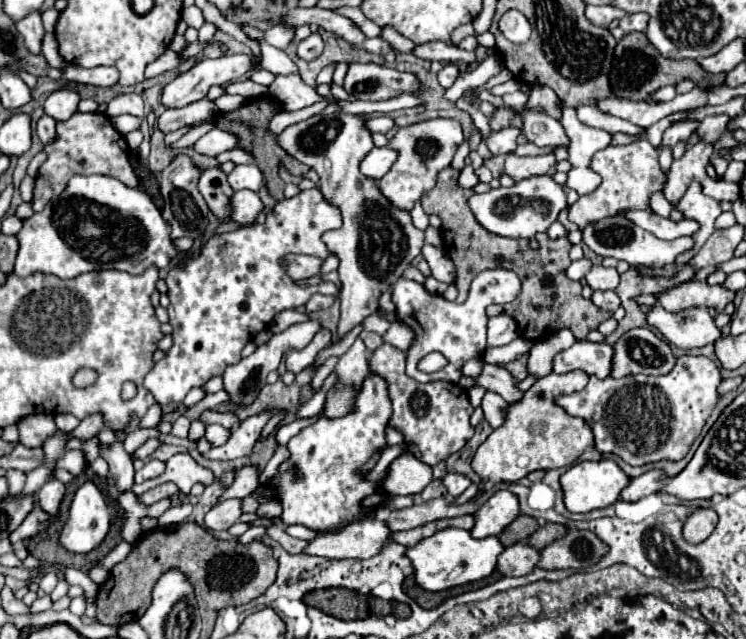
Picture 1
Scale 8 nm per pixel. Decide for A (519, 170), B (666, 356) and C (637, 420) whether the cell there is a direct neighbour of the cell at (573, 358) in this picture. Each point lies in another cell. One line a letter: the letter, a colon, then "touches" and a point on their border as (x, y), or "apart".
A: apart
B: touches (611, 360)
C: touches (598, 377)

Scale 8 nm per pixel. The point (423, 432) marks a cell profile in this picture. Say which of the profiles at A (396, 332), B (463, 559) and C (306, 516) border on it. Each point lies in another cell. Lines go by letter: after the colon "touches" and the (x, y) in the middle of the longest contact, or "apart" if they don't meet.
A: touches (394, 346)
B: apart
C: touches (387, 393)

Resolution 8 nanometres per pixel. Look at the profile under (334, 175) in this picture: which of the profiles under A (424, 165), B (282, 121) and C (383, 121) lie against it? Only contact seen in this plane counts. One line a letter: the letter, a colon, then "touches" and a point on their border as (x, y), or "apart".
A: touches (387, 200)
B: touches (298, 122)
C: touches (367, 126)

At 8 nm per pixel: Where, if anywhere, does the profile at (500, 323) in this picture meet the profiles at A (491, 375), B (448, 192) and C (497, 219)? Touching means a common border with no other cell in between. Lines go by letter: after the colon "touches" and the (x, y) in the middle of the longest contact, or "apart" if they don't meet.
A: apart
B: touches (514, 320)
C: apart

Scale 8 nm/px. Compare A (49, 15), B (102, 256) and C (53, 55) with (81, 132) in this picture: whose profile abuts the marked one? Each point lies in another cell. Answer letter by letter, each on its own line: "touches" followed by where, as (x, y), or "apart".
A: apart
B: touches (86, 175)
C: apart

